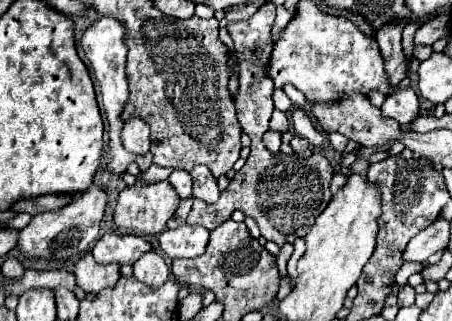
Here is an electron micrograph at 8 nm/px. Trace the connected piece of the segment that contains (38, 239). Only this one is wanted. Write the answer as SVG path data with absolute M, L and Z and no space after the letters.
M92 184L86 192L80 192L78 196L74 196L72 202L66 204L64 208L32 216L30 224L20 232L18 248L28 258L42 256L42 260L56 260L56 262L82 256L90 248L90 244L98 238L106 204L108 204L106 192L98 184Z

